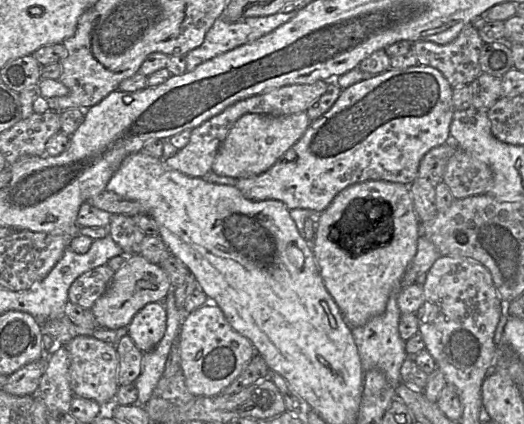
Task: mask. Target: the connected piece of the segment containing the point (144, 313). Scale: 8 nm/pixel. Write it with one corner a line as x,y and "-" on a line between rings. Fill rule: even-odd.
150,302
141,308
127,326
127,334
144,353
153,349
166,330
166,308
161,302

